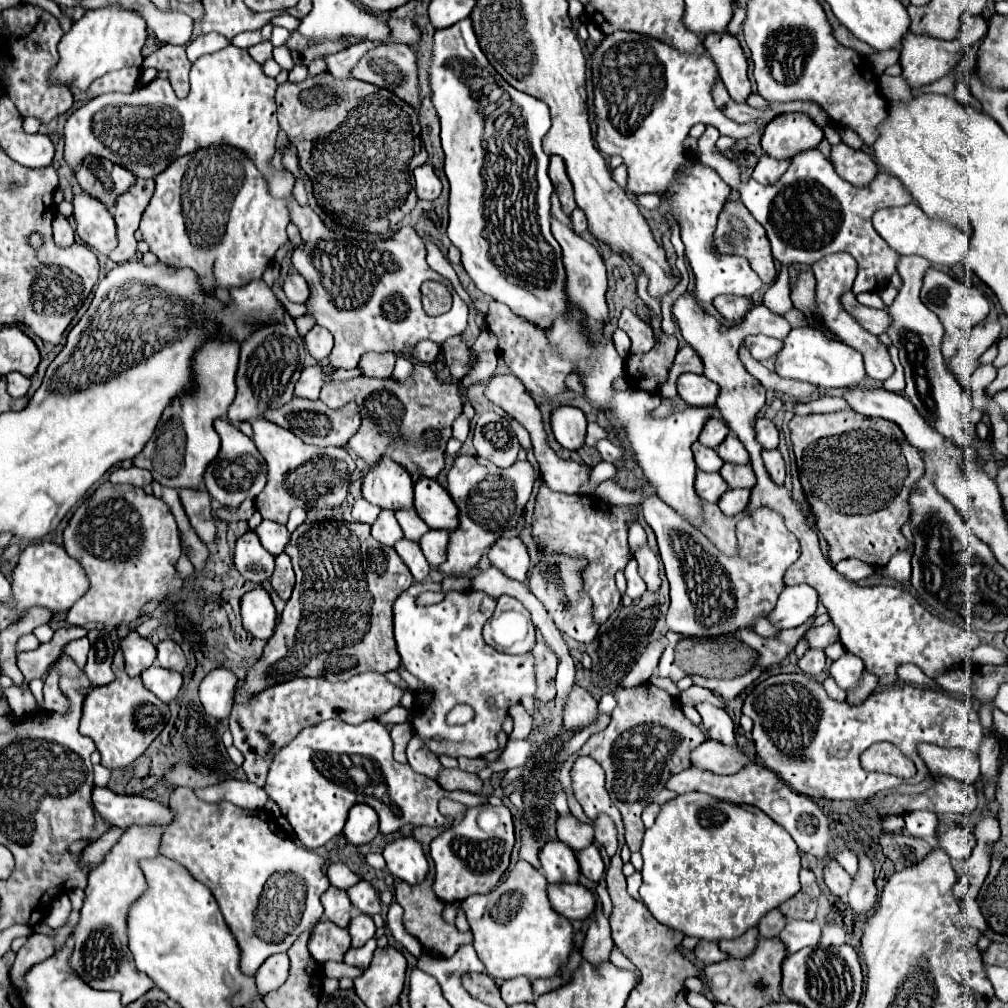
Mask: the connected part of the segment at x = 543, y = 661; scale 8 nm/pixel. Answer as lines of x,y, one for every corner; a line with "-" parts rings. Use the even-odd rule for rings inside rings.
536,640
532,654
536,660
536,684
538,684
536,698
540,702
548,702
556,696
554,676
556,676
556,668
558,668
558,656
546,646
544,640

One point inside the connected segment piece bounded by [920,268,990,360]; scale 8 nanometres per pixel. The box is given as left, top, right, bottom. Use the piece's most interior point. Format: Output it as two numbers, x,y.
959,306

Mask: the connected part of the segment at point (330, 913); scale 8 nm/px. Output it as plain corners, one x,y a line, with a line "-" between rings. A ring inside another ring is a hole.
330,886
324,894
322,894
322,906
324,906
324,918
334,922
340,928
346,928
350,922
350,910
352,904
348,900
348,894
340,888

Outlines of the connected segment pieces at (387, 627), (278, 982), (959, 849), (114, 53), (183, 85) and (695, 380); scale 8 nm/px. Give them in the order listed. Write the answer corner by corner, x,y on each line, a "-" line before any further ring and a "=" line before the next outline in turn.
338,520
300,524
292,532
284,552
292,558
296,586
286,602
278,628
264,648
264,654
254,666
248,668
246,678
240,684
240,694
254,696
296,676
322,676
324,670
330,682
350,680
354,674
368,670
382,674
398,670
400,658
392,634
392,604
394,598
398,598
398,594
414,582
408,566
398,558
398,552
392,546
382,546
378,540
374,540
368,524
350,524
=
274,954
270,956
256,972
256,984
260,994
268,994
276,988
280,988
288,978
288,956
286,954
=
952,826
952,828
944,830
944,832
940,832
936,842
938,842
938,846
950,858
966,860
972,854
972,850
974,850
976,838
974,838
974,834
968,828
964,828
964,826
=
120,4
104,6
86,12
80,20
74,22
70,32
64,34
58,52
60,62
52,70
52,82
74,84
78,88
90,86
92,80
104,76
106,72
120,70
124,66
142,64
142,46
146,42
146,22
140,12
124,8
=
164,44
156,52
152,52
148,58
144,58
142,68
156,68
168,72
168,80
176,92
178,98
186,98
188,94
188,72
190,62
186,58
186,46
172,46
=
682,374
678,378
678,394
688,406
714,406
720,386
712,380
706,380
704,374

